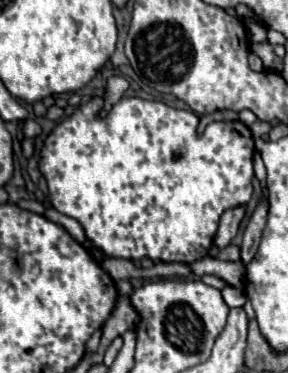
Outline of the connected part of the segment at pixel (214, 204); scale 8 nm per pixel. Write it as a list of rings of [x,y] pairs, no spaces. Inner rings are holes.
[[[122,97],[110,111],[106,117],[100,117],[100,109],[102,109],[102,99],[90,99],[86,105],[78,107],[68,119],[64,119],[62,123],[56,125],[56,129],[50,133],[50,137],[44,143],[42,149],[42,159],[40,159],[40,171],[46,177],[48,183],[48,191],[50,191],[50,201],[54,205],[56,211],[76,219],[84,233],[86,239],[92,241],[94,245],[88,245],[86,249],[92,251],[92,255],[102,261],[108,257],[120,257],[120,259],[160,259],[160,261],[178,261],[178,263],[194,263],[202,257],[208,255],[216,229],[218,229],[218,221],[220,215],[236,205],[244,205],[250,201],[252,195],[252,177],[254,177],[254,169],[252,169],[252,155],[254,155],[254,137],[250,133],[250,129],[240,123],[240,121],[232,121],[232,123],[210,123],[202,135],[198,135],[198,117],[192,111],[180,111],[180,109],[172,109],[166,103],[160,101],[146,101],[140,97]]]

